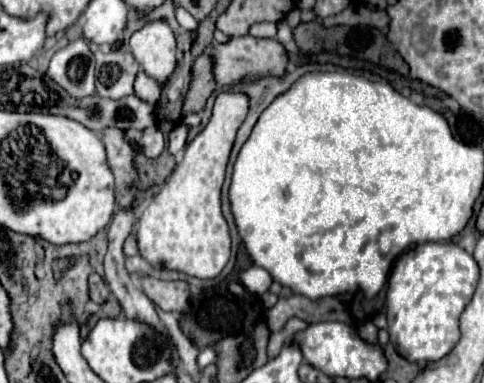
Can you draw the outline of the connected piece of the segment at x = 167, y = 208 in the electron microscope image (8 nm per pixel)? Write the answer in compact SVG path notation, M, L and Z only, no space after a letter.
M220 92L214 102L210 122L184 146L184 158L150 200L140 218L138 248L156 268L180 270L196 278L214 278L230 258L230 232L220 208L220 190L228 156L240 124L248 114L250 98L242 92Z

